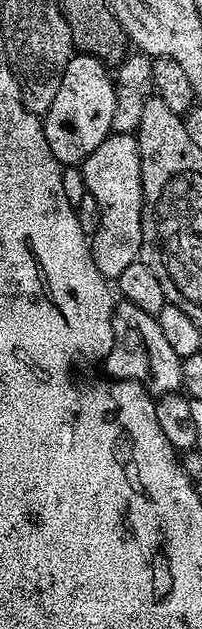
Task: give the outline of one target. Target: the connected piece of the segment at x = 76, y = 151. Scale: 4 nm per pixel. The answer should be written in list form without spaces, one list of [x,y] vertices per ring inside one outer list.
[[[76,53],[64,69],[60,90],[44,116],[48,145],[63,165],[78,165],[87,159],[112,134],[112,110],[115,108],[114,80],[111,68],[96,57]]]

